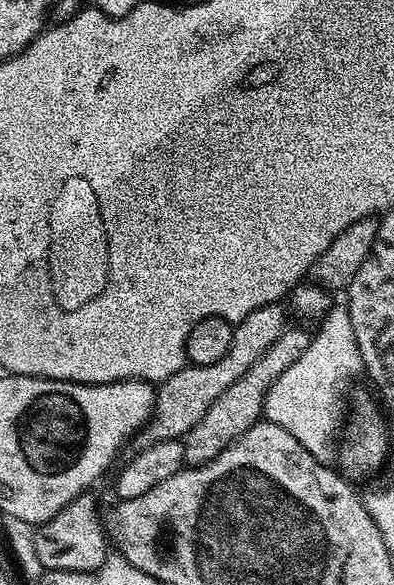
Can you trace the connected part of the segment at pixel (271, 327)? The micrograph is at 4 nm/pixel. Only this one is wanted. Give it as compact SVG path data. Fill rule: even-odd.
M273 302L264 308L256 308L243 322L234 326L232 344L228 344L228 352L224 352L223 358L216 360L216 364L186 364L180 372L168 376L168 380L157 383L154 412L150 415L149 423L134 435L133 449L143 450L169 438L185 438L192 424L196 424L196 420L200 420L200 416L204 416L204 412L212 408L212 400L216 400L216 396L220 396L220 392L225 392L231 384L236 384L236 380L240 380L240 376L244 376L244 372L248 372L248 368L252 368L252 364L256 364L256 360L260 360L260 356L264 356L264 352L268 352L268 348L272 348L276 340L280 340L280 336L288 328L286 314L288 318L287 307L282 302Z

